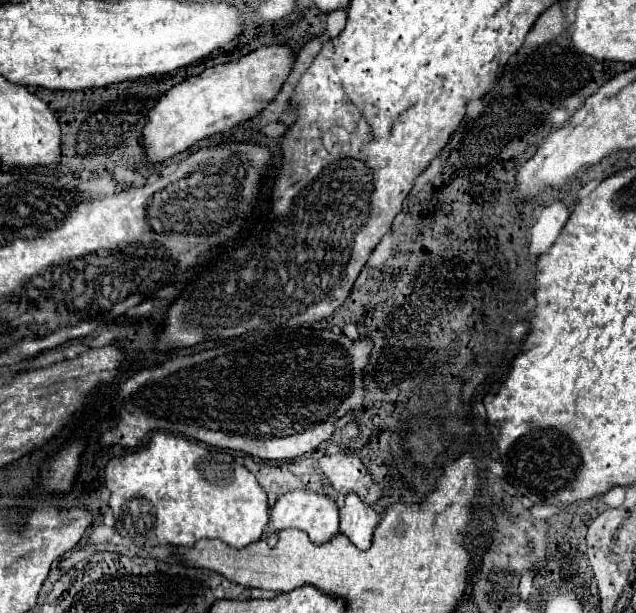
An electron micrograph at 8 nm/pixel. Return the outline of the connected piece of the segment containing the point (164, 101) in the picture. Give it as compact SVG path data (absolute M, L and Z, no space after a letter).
M262 46L262 48L242 56L238 60L206 68L202 74L190 76L190 78L182 80L180 84L172 86L148 110L148 120L146 120L144 130L142 130L142 136L144 136L142 148L144 148L144 154L146 154L146 166L152 170L156 164L162 164L164 160L188 150L196 142L206 140L206 138L216 136L216 134L224 134L230 128L238 126L240 122L246 122L246 120L262 114L262 110L268 106L268 102L272 102L276 98L282 84L290 76L292 66L294 66L294 52L288 46Z

